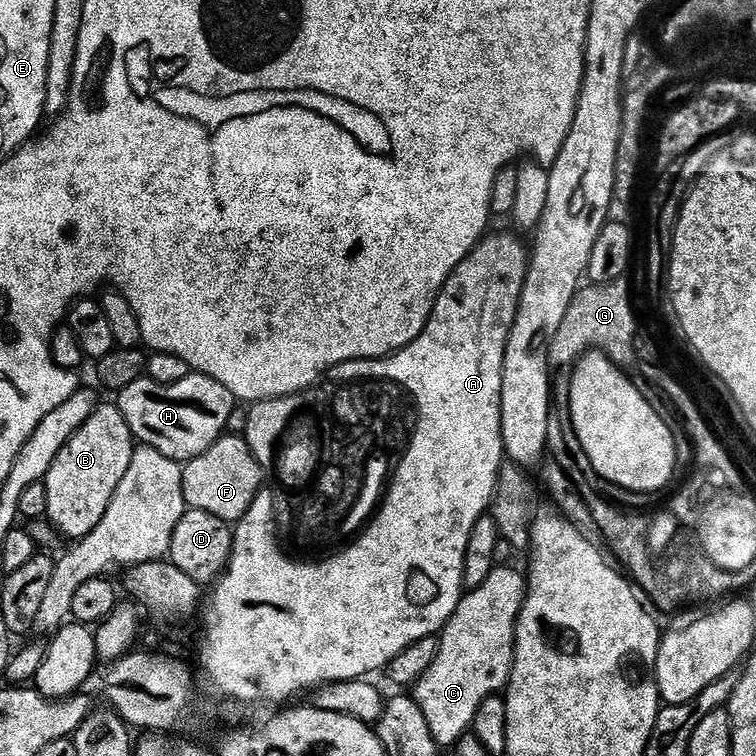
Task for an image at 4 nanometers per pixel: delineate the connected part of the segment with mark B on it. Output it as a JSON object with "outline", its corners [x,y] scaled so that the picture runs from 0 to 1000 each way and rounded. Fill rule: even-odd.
{"outline":[[[153,537],[128,538],[103,574],[82,590],[82,601],[71,606],[71,616],[66,616],[63,631],[56,636],[63,660],[62,687],[81,710],[91,709],[95,717],[107,714],[119,708],[130,690],[135,690],[151,659],[151,648],[156,648],[156,638],[161,638],[167,622],[172,622],[176,597],[172,563]]]}

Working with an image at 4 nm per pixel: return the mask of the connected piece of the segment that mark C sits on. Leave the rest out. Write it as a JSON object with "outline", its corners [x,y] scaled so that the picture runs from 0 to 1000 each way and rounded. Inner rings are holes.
{"outline":[[[657,749],[638,775],[615,782],[587,835],[581,837],[579,865],[569,878],[569,886],[563,886],[563,892],[558,892],[556,901],[544,911],[542,919],[553,929],[558,944],[563,944],[563,960],[569,960],[569,971],[574,971],[574,981],[583,991],[602,991],[603,983],[620,972],[632,934],[638,934],[643,923],[660,921],[671,911],[683,864],[683,819],[688,816],[693,792],[698,790],[694,758],[680,750]]]}

